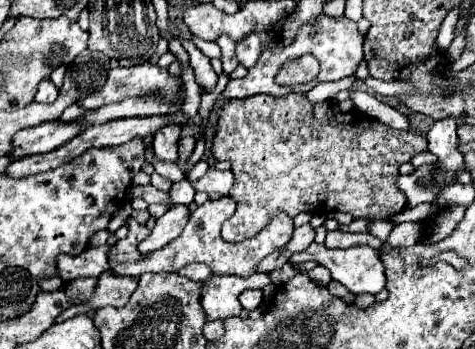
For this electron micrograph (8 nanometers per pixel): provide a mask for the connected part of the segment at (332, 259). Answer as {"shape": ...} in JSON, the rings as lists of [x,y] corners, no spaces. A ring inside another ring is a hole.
{"shape":[[[313,243],[309,247],[309,253],[303,251],[303,253],[295,253],[291,257],[291,263],[299,265],[301,261],[317,261],[319,265],[323,265],[325,269],[329,269],[331,273],[331,279],[343,283],[351,293],[359,295],[359,293],[379,293],[383,287],[385,287],[385,267],[379,259],[379,251],[377,249],[371,249],[369,245],[357,245],[357,247],[349,247],[349,249],[327,249],[325,245],[319,245],[319,243]]]}

